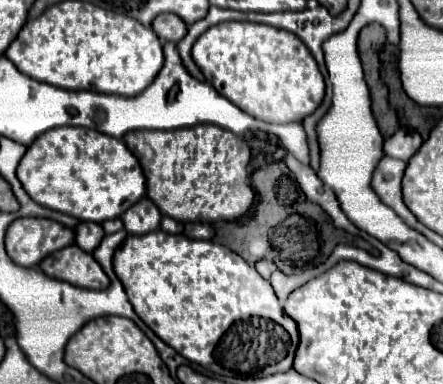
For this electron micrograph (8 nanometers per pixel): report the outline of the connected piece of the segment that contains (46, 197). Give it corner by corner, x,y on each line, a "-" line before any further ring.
84,127
44,131
26,149
16,175
36,203
94,223
120,217
146,193
144,173
128,147
116,137

